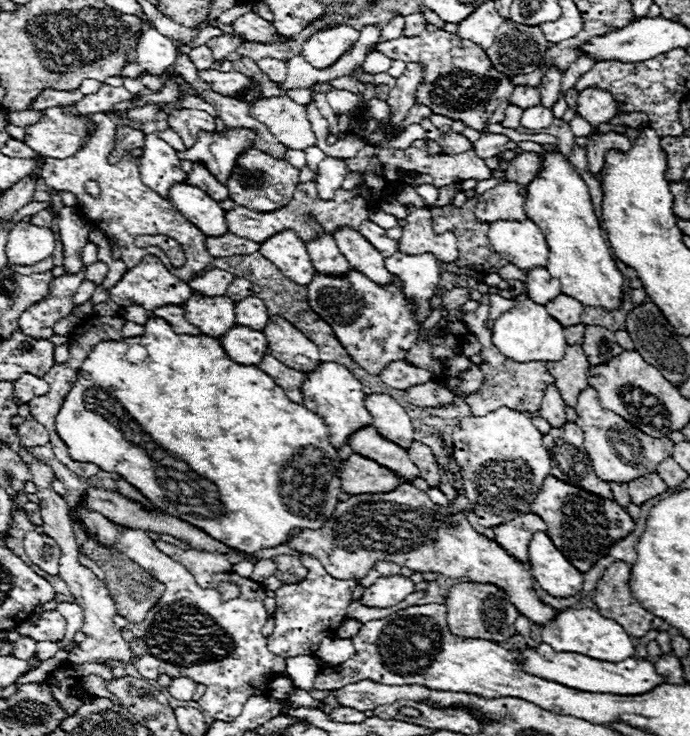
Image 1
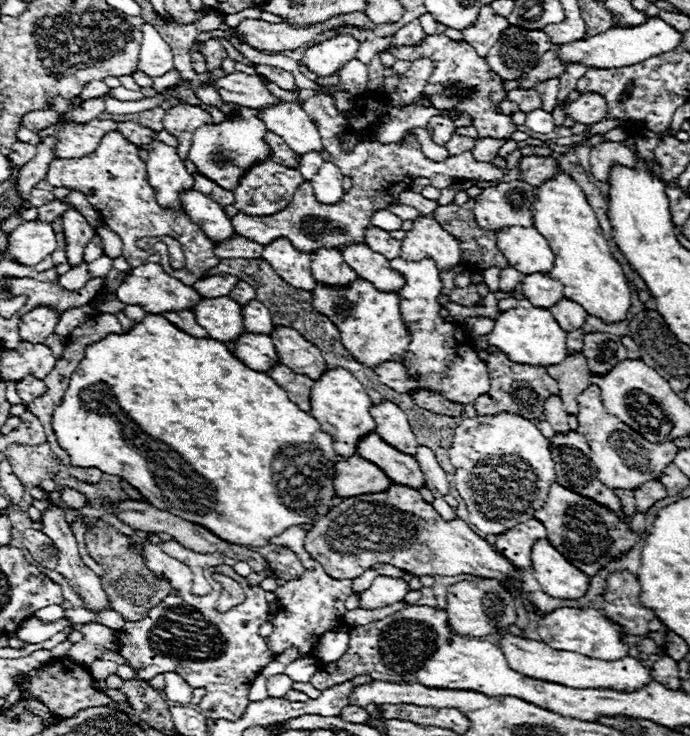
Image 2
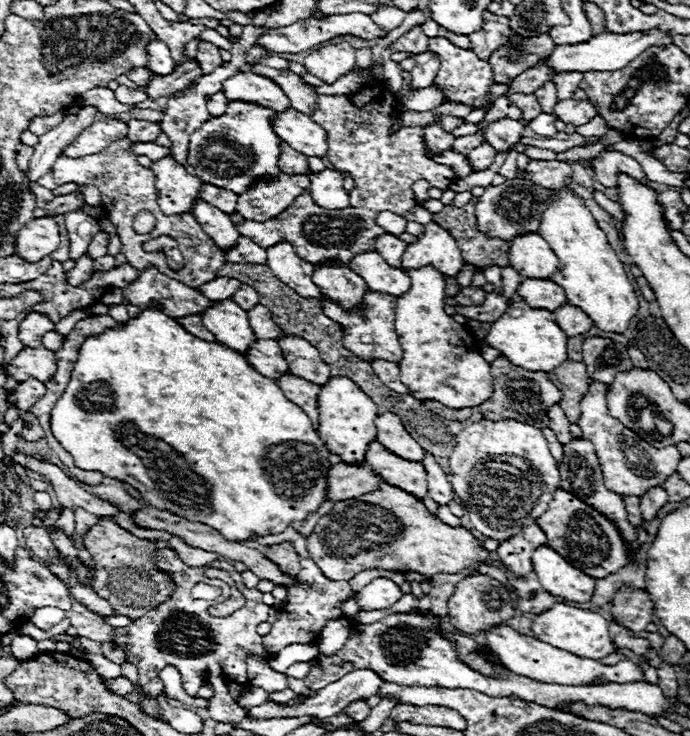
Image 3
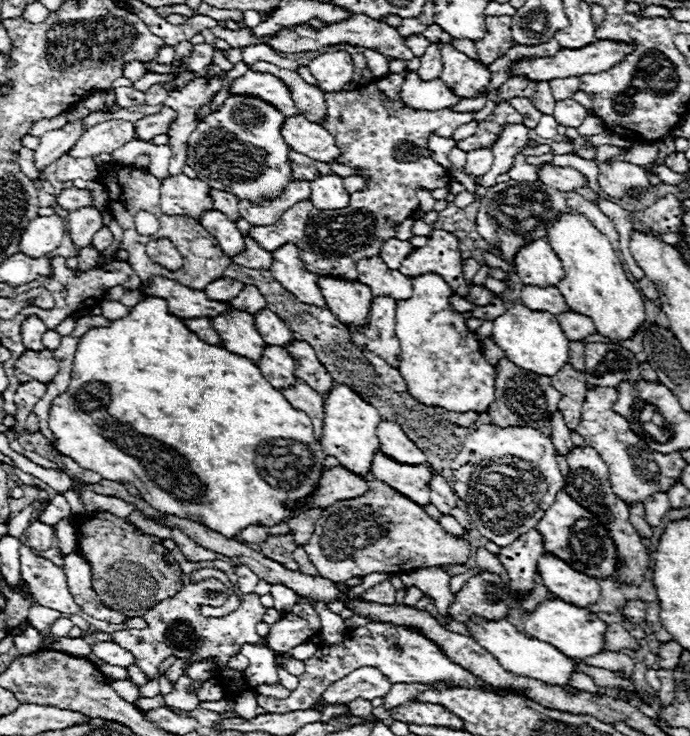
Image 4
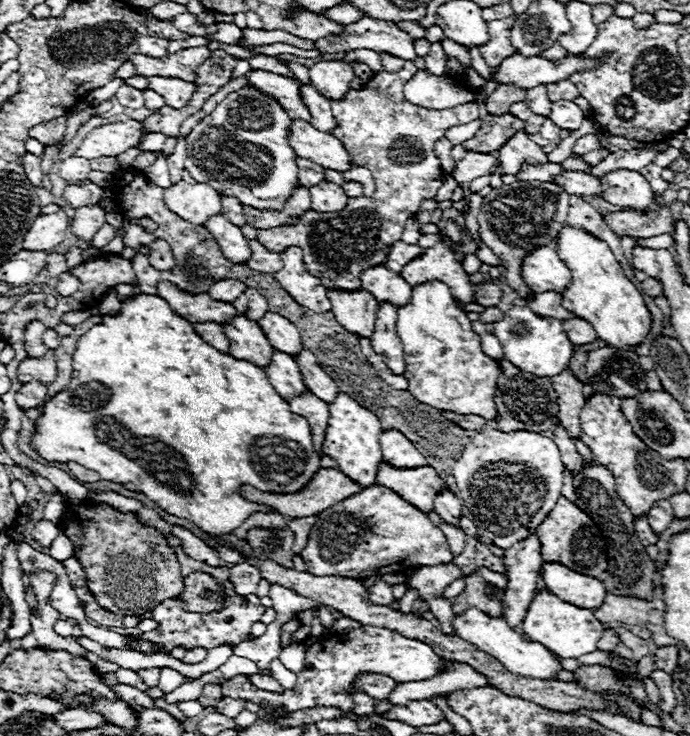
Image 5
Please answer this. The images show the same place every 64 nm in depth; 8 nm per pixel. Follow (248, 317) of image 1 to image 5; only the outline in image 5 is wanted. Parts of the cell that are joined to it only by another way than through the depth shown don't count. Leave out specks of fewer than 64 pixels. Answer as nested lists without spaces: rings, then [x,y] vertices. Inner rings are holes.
[[[266,312],[260,320],[258,326],[262,328],[262,332],[266,334],[268,342],[272,344],[272,348],[276,350],[286,350],[286,354],[296,354],[302,348],[298,330],[294,328],[294,324],[290,324],[286,318],[282,318],[280,314],[274,312]]]

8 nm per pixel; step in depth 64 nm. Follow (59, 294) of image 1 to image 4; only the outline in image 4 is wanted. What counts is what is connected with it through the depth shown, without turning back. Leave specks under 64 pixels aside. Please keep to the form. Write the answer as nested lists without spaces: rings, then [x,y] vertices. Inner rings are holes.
[[[88,246],[88,248],[82,250],[82,252],[78,252],[78,268],[76,268],[76,272],[86,272],[86,270],[94,268],[94,266],[100,262],[102,256],[104,256],[104,254],[98,254],[92,246]],[[30,316],[22,322],[22,342],[28,350],[42,350],[42,334],[48,330],[48,326],[38,318]]]

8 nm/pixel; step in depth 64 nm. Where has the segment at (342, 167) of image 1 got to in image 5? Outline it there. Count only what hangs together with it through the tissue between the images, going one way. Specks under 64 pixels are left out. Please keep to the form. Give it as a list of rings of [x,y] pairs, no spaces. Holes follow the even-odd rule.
[[[320,182],[318,186],[310,188],[310,196],[312,196],[312,210],[318,212],[338,212],[348,204],[348,196],[344,194],[340,184],[334,182]]]

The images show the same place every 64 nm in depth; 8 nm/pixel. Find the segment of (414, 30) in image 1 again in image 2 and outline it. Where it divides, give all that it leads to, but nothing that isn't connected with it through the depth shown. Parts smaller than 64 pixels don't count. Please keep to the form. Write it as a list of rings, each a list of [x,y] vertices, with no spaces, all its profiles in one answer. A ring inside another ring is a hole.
[[[414,18],[410,20],[408,24],[404,24],[398,32],[396,32],[396,38],[394,38],[394,44],[416,44],[424,38],[424,30],[420,26],[420,20]]]

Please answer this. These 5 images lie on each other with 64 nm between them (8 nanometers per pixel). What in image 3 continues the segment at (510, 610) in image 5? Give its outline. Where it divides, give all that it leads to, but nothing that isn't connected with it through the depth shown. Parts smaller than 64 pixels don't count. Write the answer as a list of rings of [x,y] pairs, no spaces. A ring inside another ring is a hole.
[[[530,522],[528,526],[524,526],[518,534],[514,534],[512,538],[500,542],[498,550],[494,552],[494,556],[516,576],[526,576],[532,572],[532,554],[538,546],[542,546],[546,542],[546,534],[544,530],[536,524]]]

